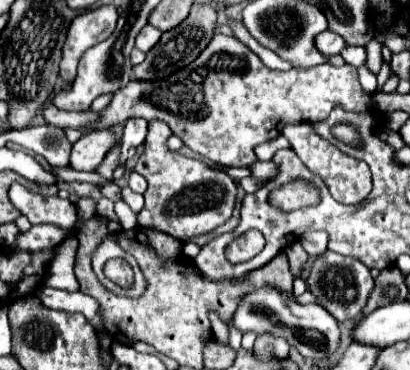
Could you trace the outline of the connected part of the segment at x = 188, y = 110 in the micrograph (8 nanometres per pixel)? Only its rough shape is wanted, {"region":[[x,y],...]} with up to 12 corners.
{"region":[[232,35],[188,67],[132,79],[98,129],[168,123],[208,161],[334,107],[364,113],[352,65],[272,71]]}

